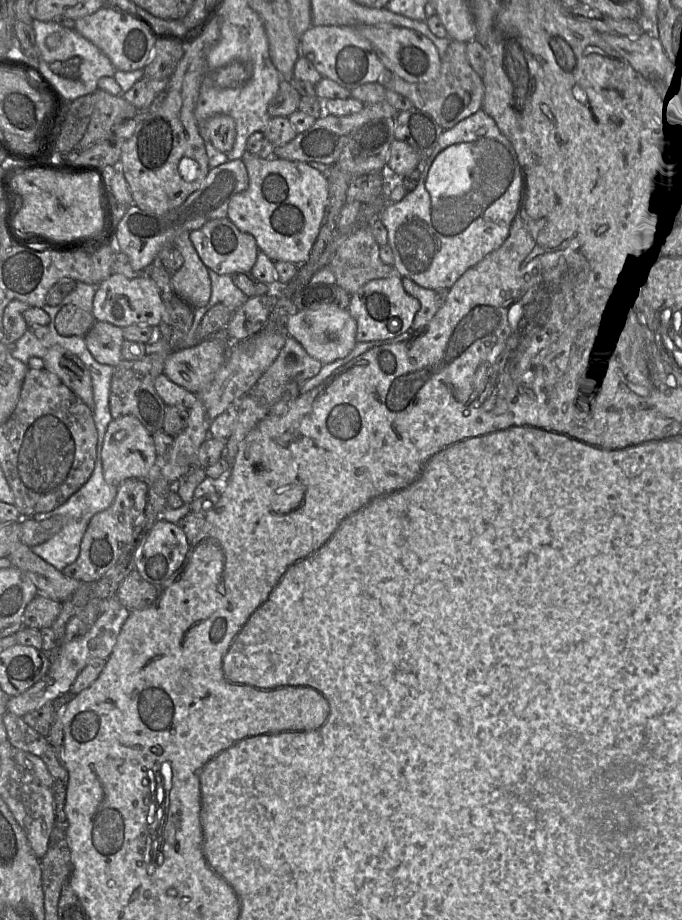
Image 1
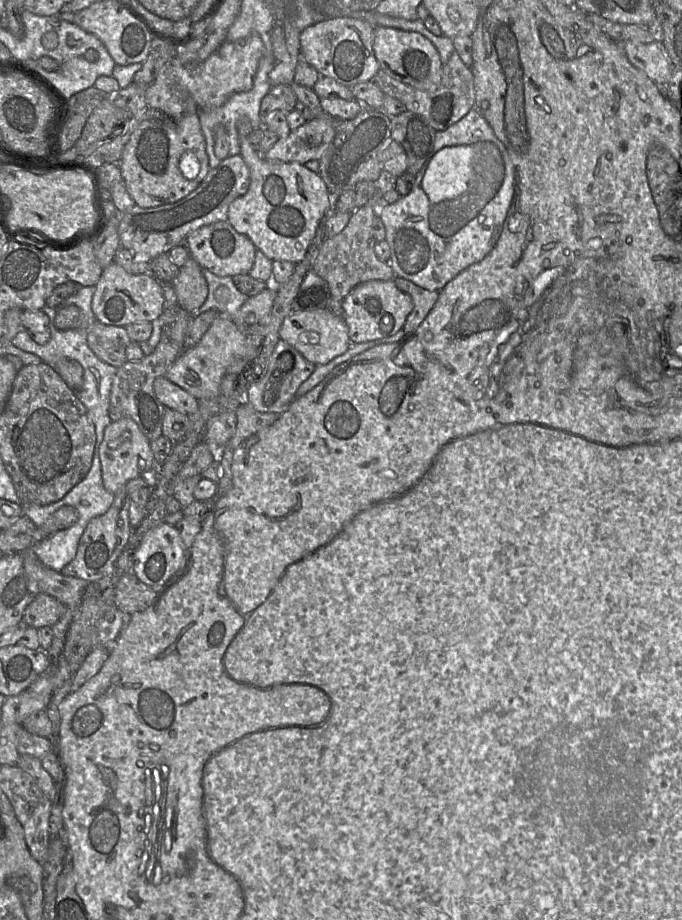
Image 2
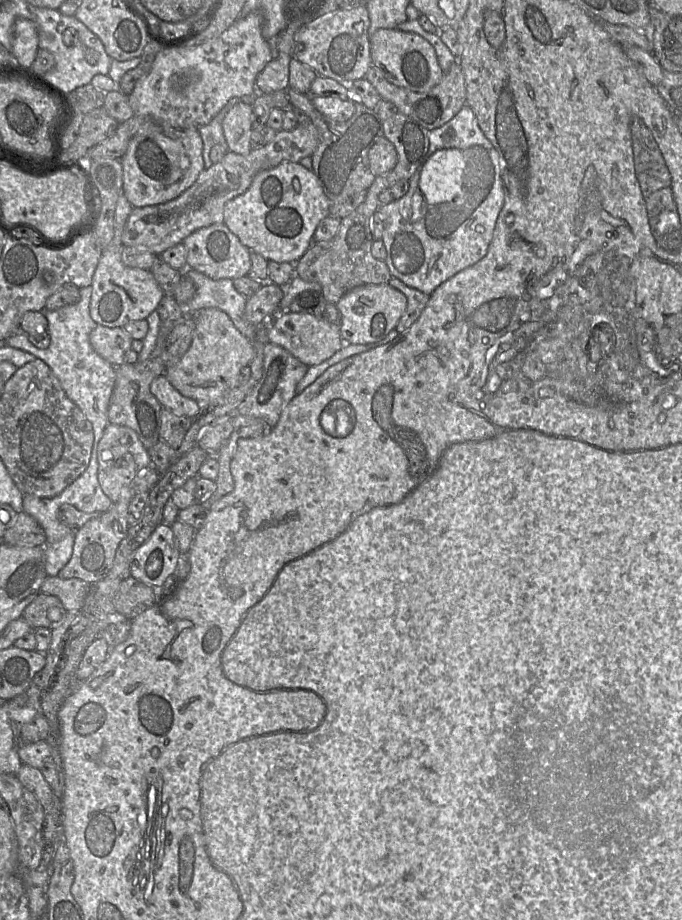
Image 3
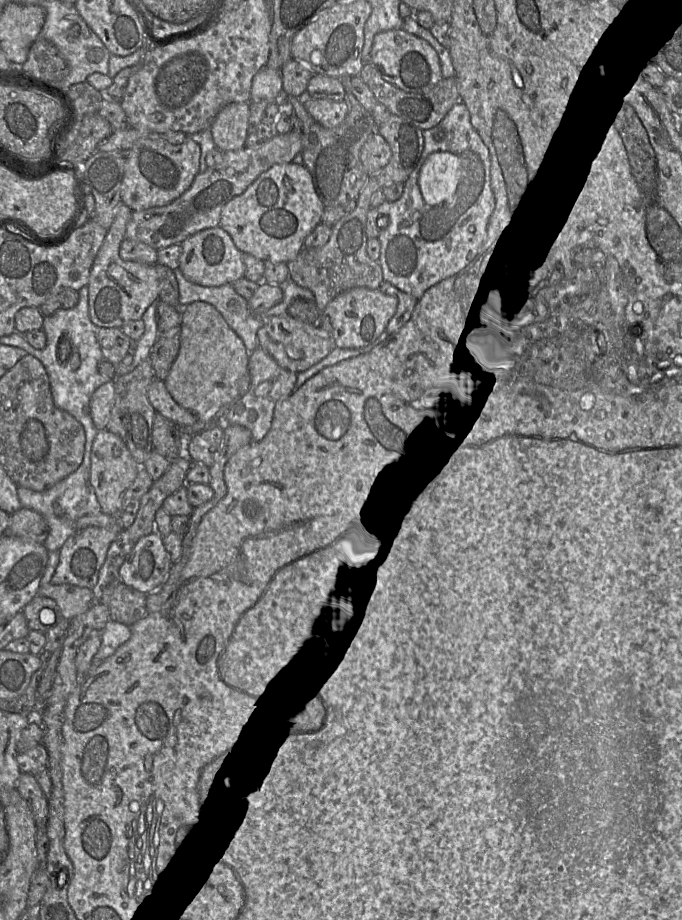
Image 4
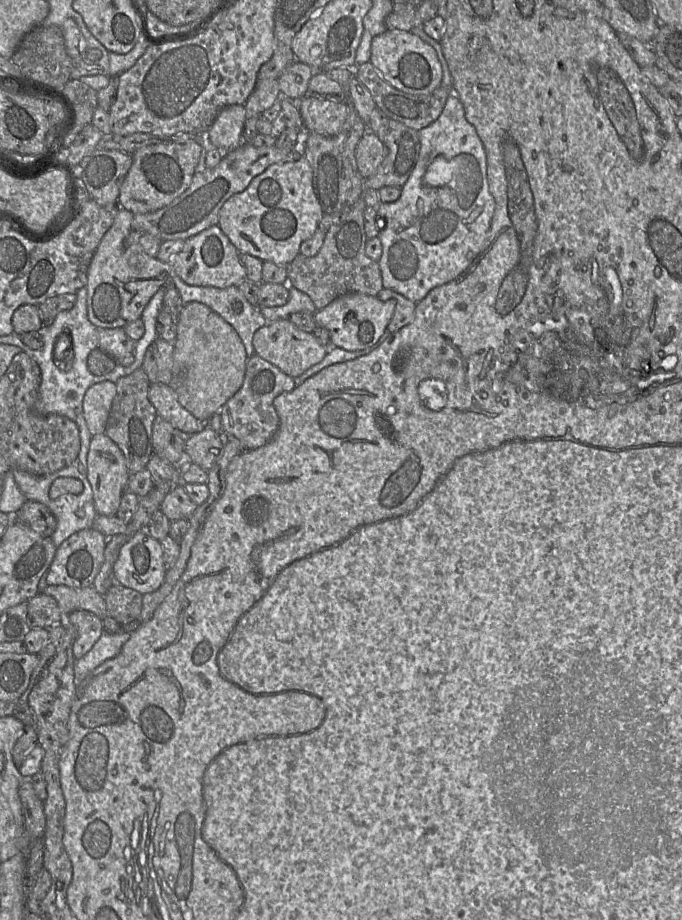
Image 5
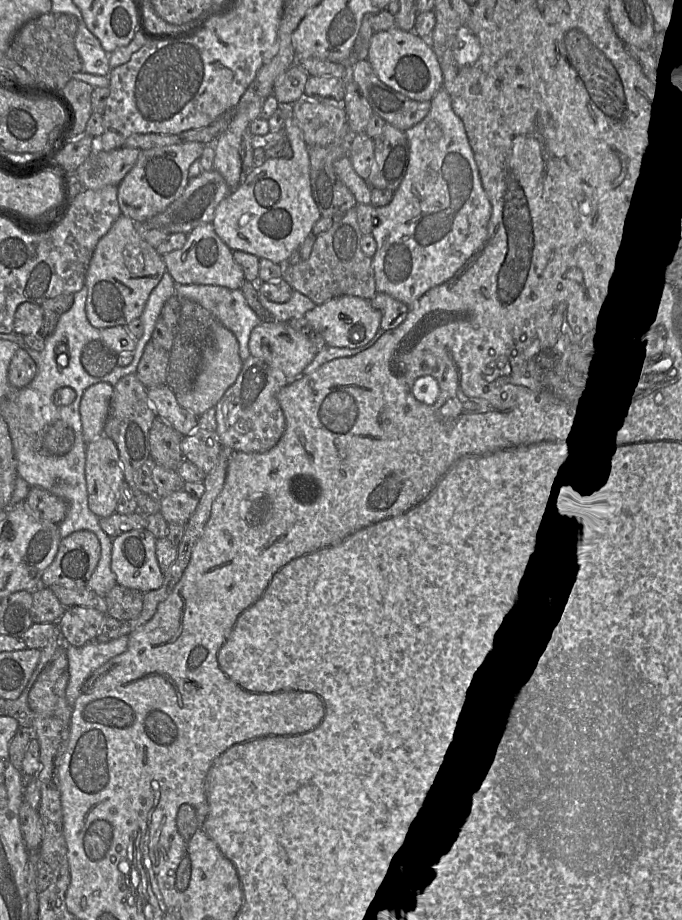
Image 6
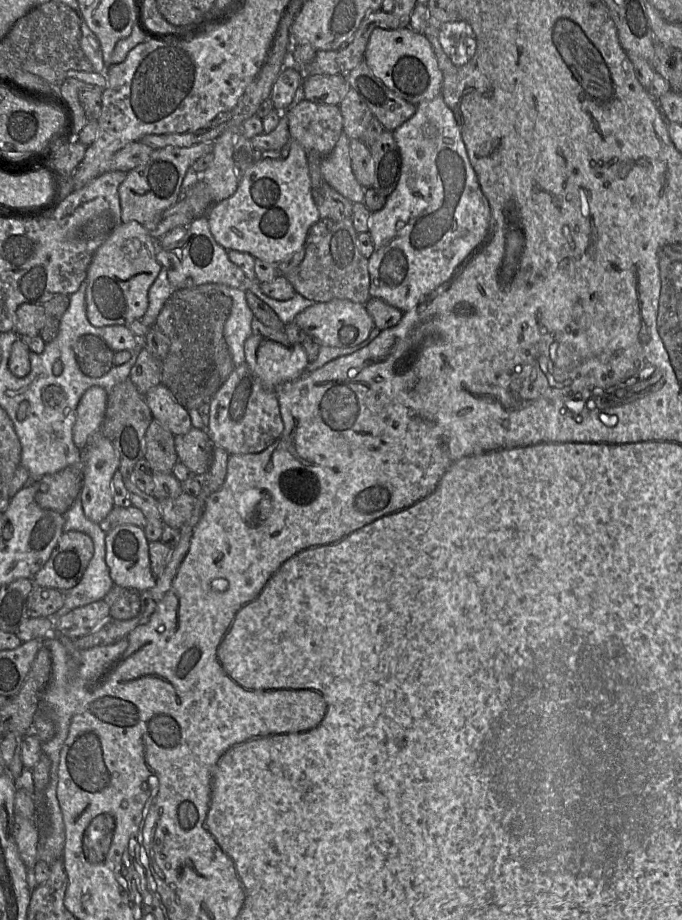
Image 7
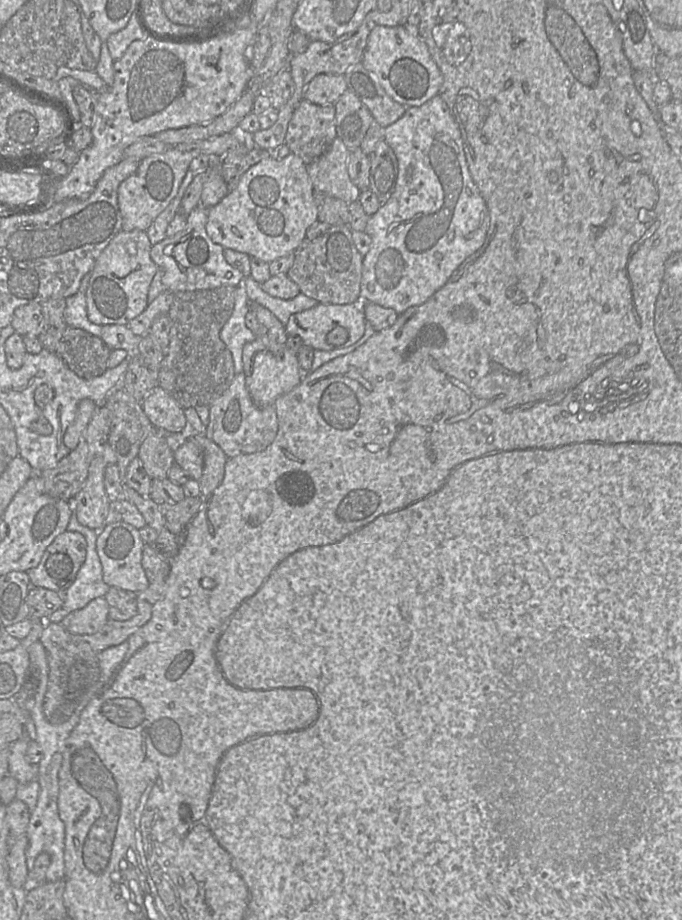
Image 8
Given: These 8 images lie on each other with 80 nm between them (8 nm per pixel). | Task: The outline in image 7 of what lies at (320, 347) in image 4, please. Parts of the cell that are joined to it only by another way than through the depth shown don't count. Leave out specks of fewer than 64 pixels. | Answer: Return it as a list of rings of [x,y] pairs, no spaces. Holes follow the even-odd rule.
[[[255,317],[251,329],[251,335],[244,344],[245,362],[260,378],[265,388],[276,390],[283,383],[295,380],[305,372],[309,372],[307,370],[309,362],[303,345],[290,341],[284,330],[267,327]]]

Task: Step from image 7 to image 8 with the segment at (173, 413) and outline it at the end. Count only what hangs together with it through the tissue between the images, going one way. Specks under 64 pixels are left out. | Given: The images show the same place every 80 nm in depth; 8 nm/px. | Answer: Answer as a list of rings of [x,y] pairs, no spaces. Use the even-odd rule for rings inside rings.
[[[156,385],[142,402],[143,411],[156,429],[167,434],[179,434],[187,430],[187,420],[175,399]]]

